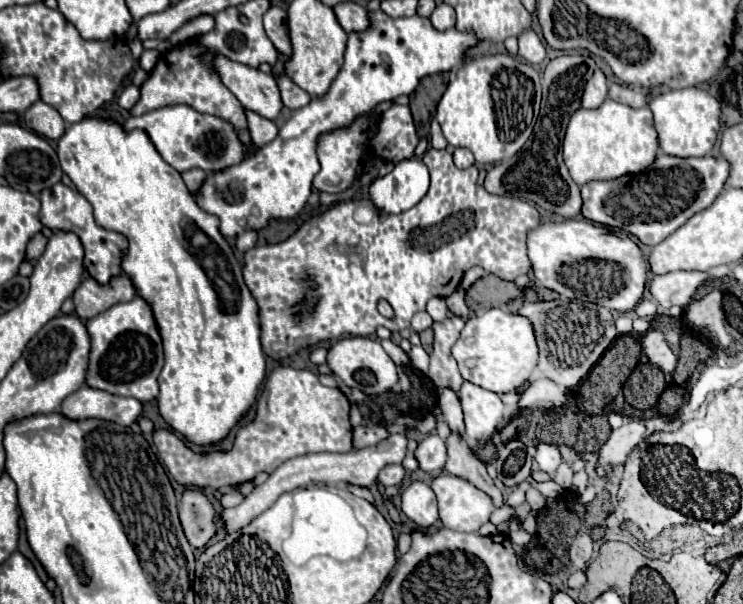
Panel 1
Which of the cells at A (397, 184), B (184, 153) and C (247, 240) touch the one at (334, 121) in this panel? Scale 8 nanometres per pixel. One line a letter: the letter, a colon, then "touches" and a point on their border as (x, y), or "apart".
A: apart
B: touches (234, 164)
C: touches (246, 232)

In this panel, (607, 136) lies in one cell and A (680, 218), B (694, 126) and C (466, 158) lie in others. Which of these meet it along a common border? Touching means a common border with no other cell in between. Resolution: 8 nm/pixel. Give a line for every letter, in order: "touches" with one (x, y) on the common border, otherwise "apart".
A: touches (623, 175)
B: touches (654, 127)
C: apart

